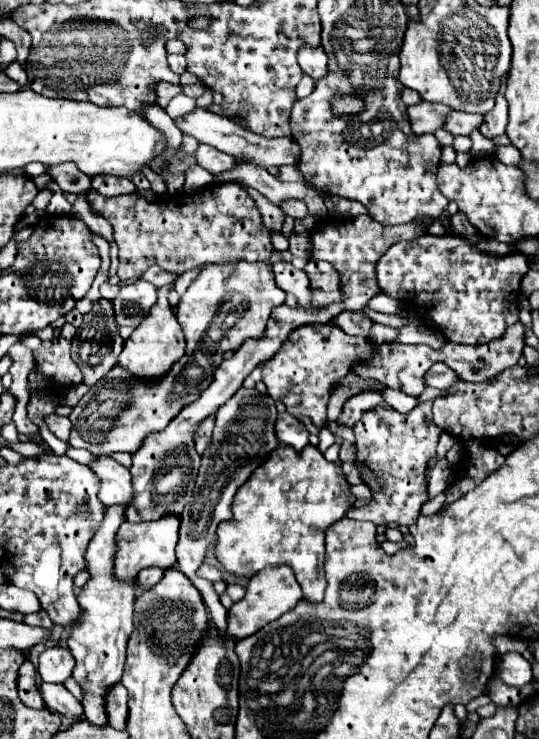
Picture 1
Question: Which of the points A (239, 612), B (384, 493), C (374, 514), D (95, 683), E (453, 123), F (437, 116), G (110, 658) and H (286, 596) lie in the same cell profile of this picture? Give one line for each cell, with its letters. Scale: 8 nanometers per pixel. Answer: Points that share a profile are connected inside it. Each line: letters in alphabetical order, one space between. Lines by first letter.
A H
B C
D G
E
F

